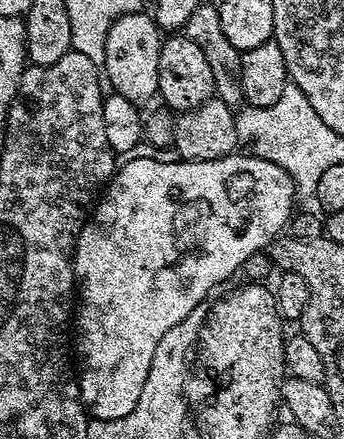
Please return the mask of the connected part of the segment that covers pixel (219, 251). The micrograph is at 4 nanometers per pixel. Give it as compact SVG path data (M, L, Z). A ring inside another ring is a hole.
M235 151L229 157L208 159L207 161L183 161L181 159L157 161L154 157L138 156L131 156L129 159L123 160L126 161L123 165L121 162L117 166L114 176L110 178L100 200L93 206L86 224L82 226L74 248L76 325L78 321L76 361L80 366L76 376L78 390L82 396L82 406L95 421L122 419L124 415L128 415L128 411L132 411L132 407L136 407L136 399L140 399L144 379L148 379L148 367L152 367L152 355L156 352L156 343L160 343L163 335L172 327L176 327L176 323L180 323L180 319L189 315L192 307L207 300L211 296L209 293L217 285L224 284L233 273L237 274L241 270L242 264L248 259L248 255L263 252L270 242L289 226L290 218L296 212L296 206L294 206L296 190L293 179L288 175L288 171L284 171L284 167L276 167L276 163L268 163L268 159L251 157L242 151Z

